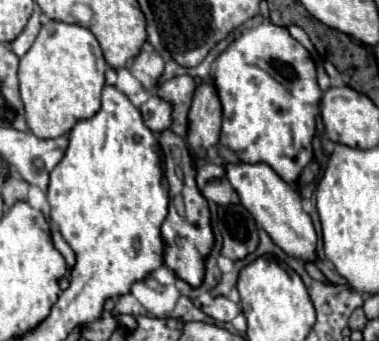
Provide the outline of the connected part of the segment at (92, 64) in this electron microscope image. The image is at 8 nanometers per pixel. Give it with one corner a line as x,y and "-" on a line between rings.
60,21
42,25
36,41
20,59
20,97
30,131
40,139
54,139
68,133
76,121
92,117
100,109
106,61
90,29

